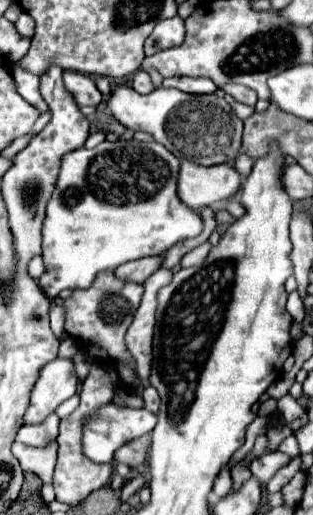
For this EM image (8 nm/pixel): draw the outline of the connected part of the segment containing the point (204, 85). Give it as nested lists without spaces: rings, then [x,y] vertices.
[[[165,78],[163,86],[189,94],[213,94],[217,90],[217,86],[209,78]]]

